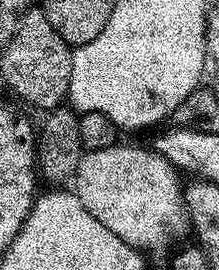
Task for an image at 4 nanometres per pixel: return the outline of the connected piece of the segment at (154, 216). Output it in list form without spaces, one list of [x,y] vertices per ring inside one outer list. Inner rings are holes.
[[[119,145],[83,154],[72,190],[104,229],[112,229],[129,247],[142,249],[150,235],[160,234],[166,219],[173,217],[174,206],[181,204],[176,177],[175,167],[153,149]]]

